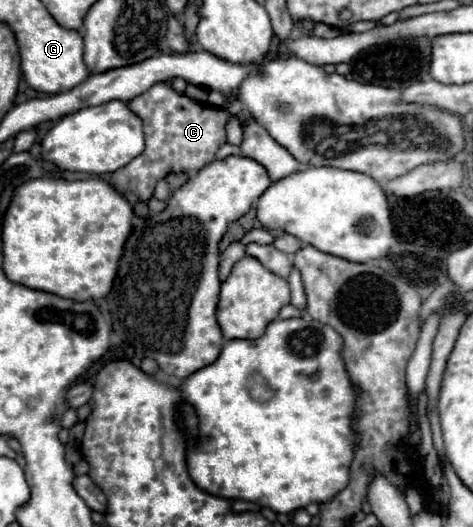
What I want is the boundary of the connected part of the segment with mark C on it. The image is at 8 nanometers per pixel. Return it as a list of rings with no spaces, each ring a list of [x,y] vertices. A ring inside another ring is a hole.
[[[156,83],[146,93],[128,101],[130,109],[142,119],[146,149],[132,159],[126,167],[112,173],[116,191],[132,191],[142,201],[148,201],[154,193],[156,183],[168,171],[198,171],[214,161],[216,151],[226,143],[224,125],[230,117],[228,111],[196,103],[186,95],[178,95],[170,83]]]

